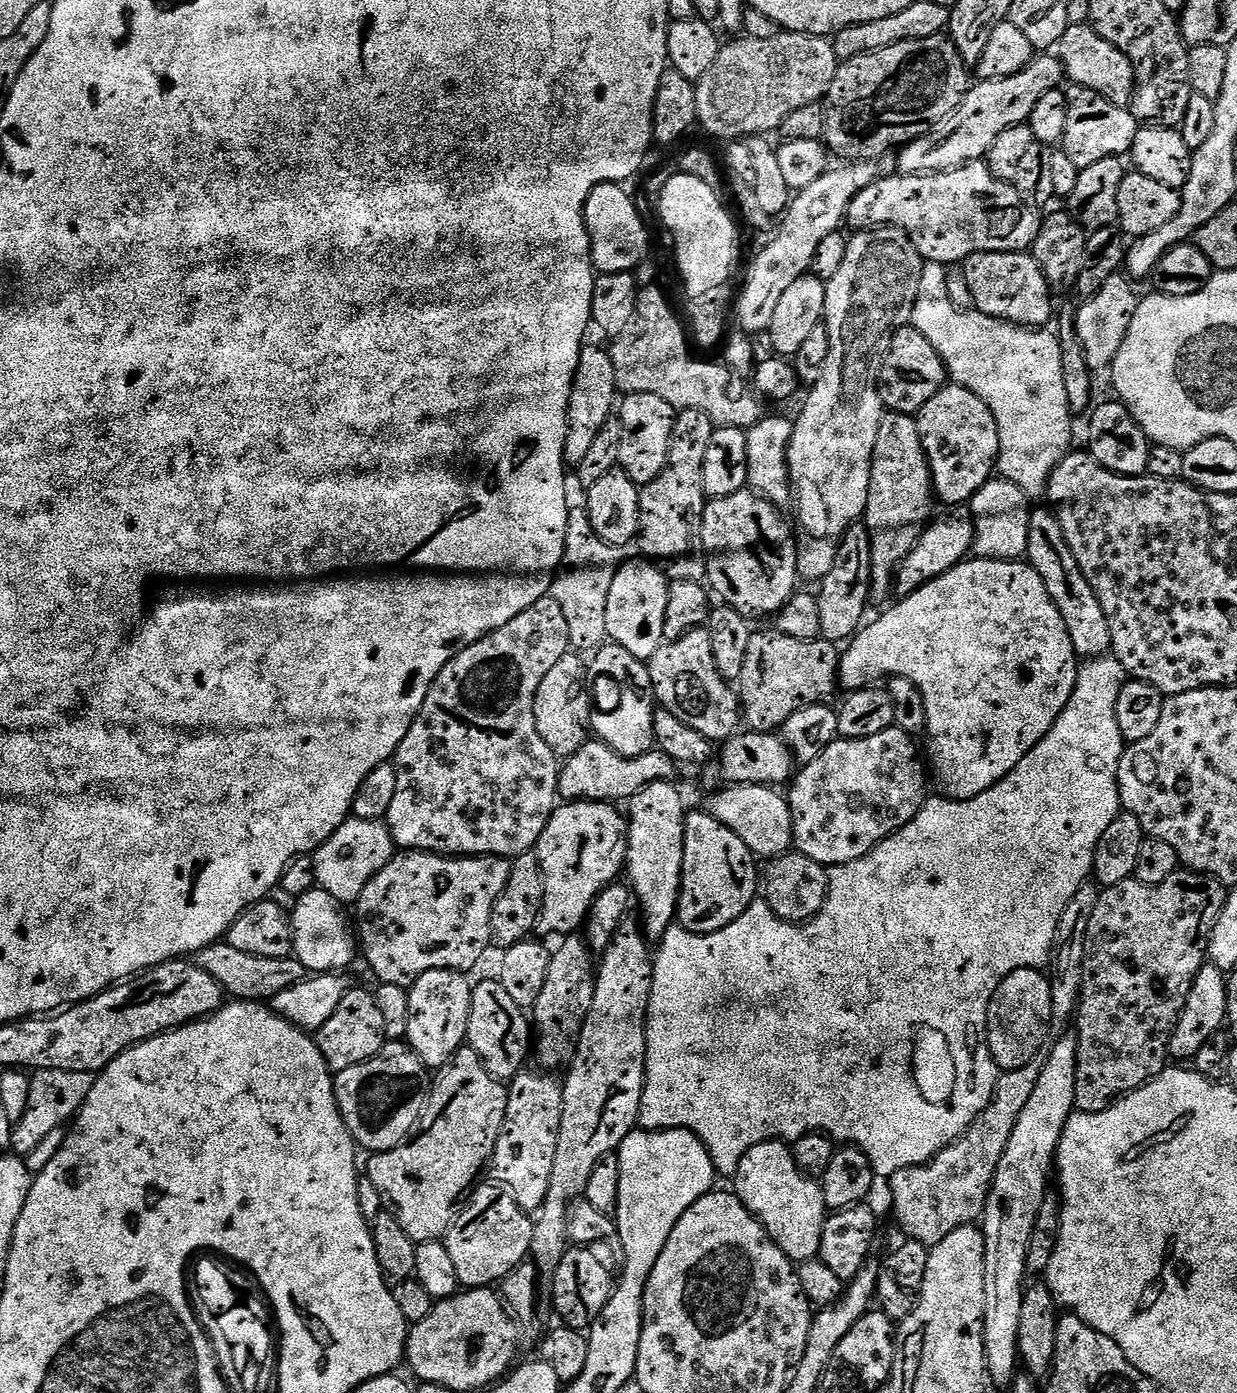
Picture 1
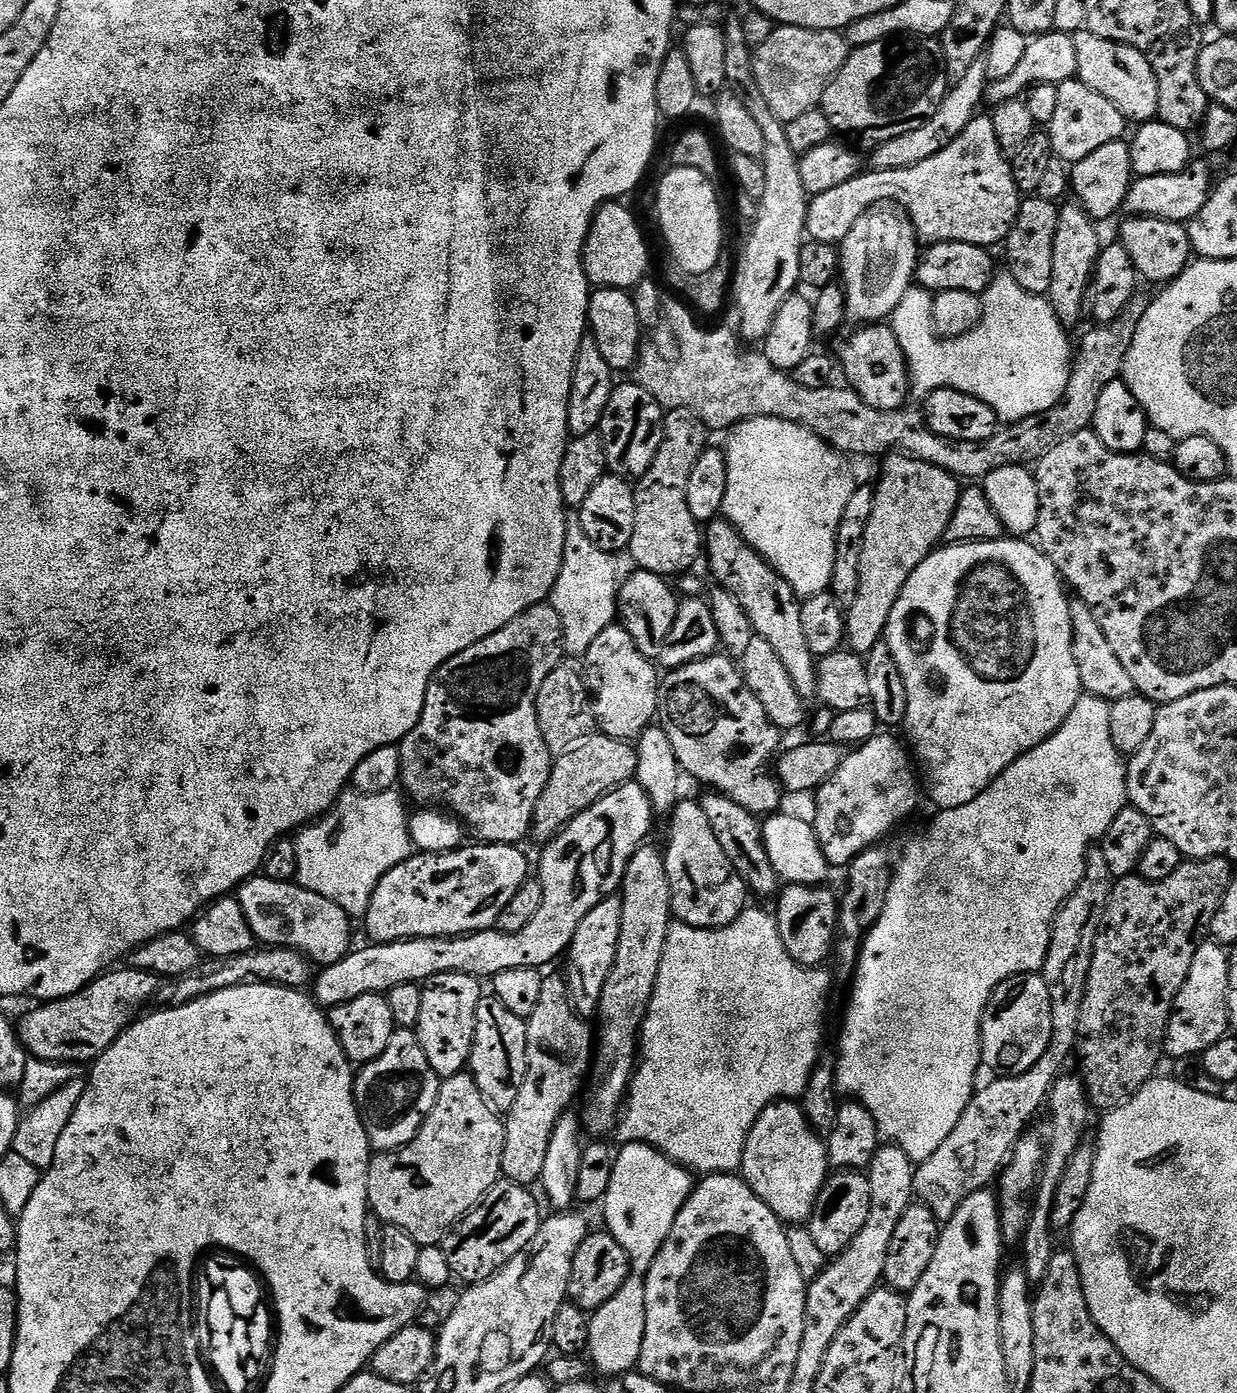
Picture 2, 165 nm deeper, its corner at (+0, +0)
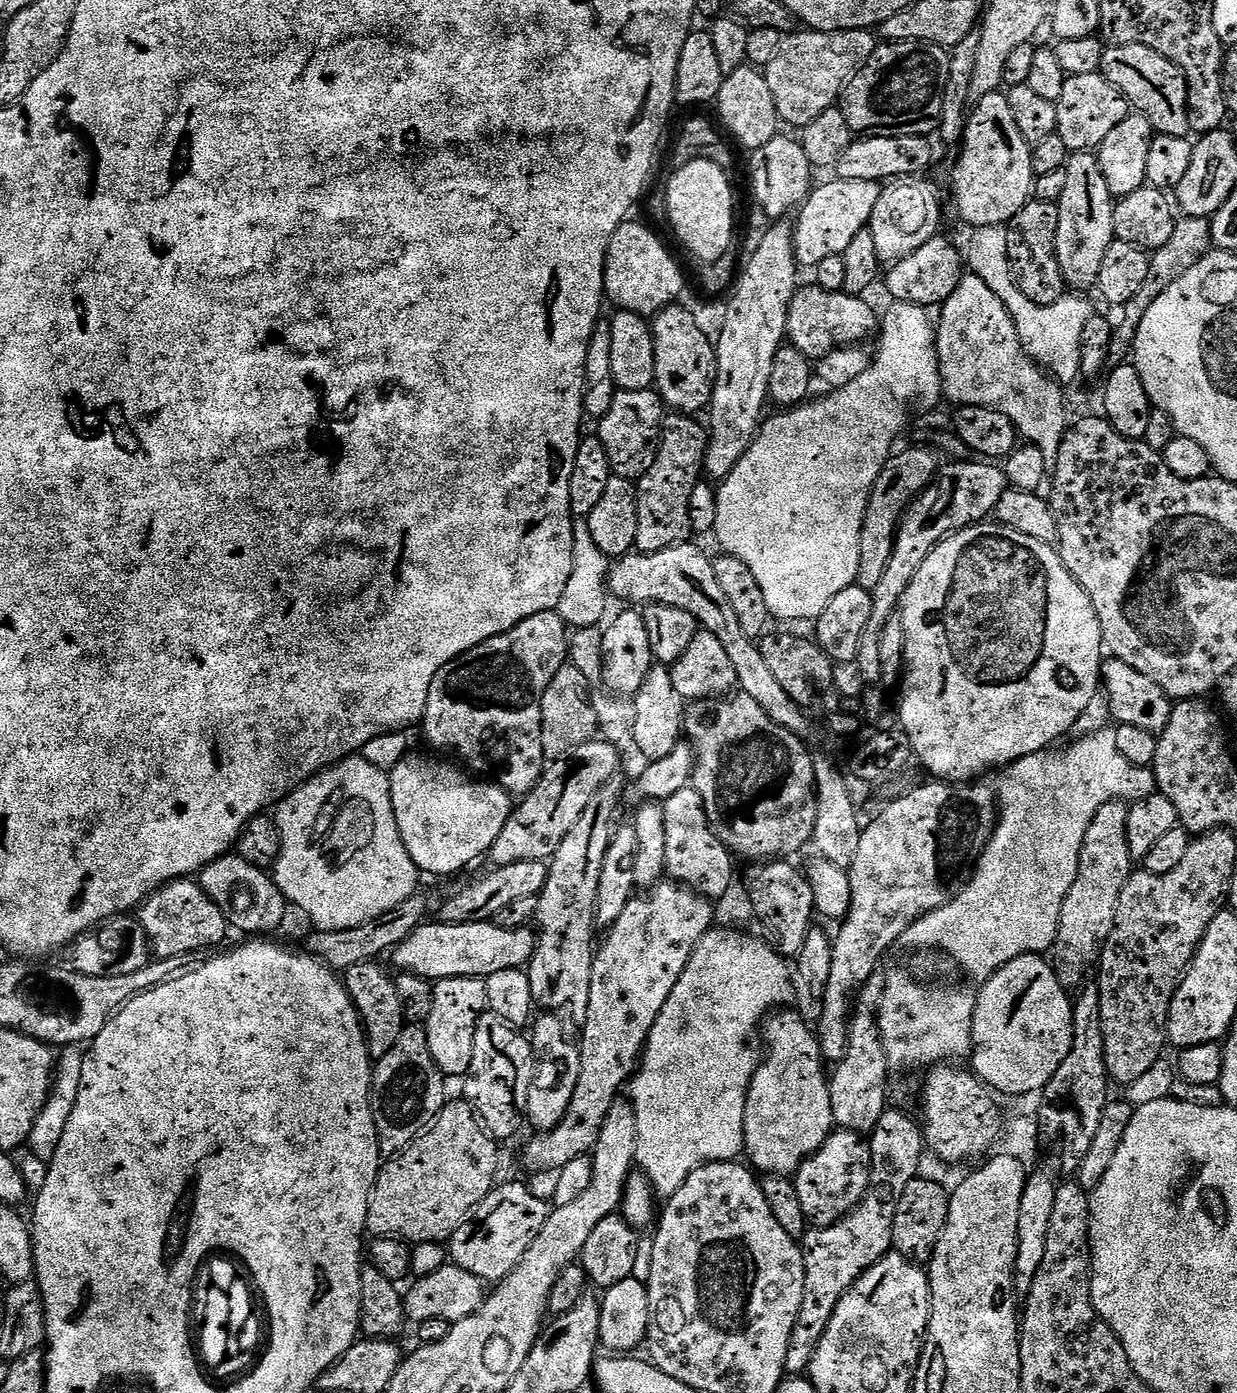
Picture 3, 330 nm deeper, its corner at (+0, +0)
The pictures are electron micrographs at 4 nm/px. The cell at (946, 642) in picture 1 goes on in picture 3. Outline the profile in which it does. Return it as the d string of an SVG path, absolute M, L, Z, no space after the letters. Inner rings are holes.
M981 522L979 524L971 524L968 528L962 529L960 532L954 532L952 535L941 540L934 546L934 550L930 550L930 554L922 562L922 566L918 566L918 570L914 574L914 578L908 583L908 589L900 602L898 614L902 618L902 626L906 630L906 654L904 655L904 675L902 677L902 687L900 692L900 724L899 727L906 734L906 738L912 747L912 755L920 764L929 772L929 777L935 778L940 782L972 782L983 772L988 772L991 768L997 770L1003 769L1005 766L1012 764L1016 760L1026 758L1035 752L1042 752L1051 749L1057 743L1059 736L1064 736L1069 731L1075 729L1078 718L1082 714L1082 710L1086 710L1086 706L1090 706L1090 702L1101 691L1100 683L1100 666L1102 663L1102 655L1105 651L1104 635L1100 629L1098 622L1098 614L1094 610L1094 606L1090 602L1090 598L1086 594L1086 590L1082 590L1082 586L1078 586L1078 582L1070 574L1070 570L1066 570L1066 566L1062 562L1059 551L1053 545L1046 542L1038 542L1038 538L1030 538L1030 534L1018 534L1018 530L1010 530L1005 524L995 522Z

